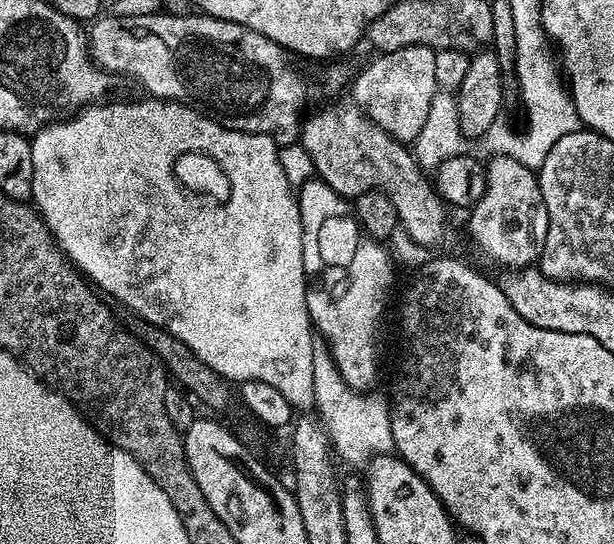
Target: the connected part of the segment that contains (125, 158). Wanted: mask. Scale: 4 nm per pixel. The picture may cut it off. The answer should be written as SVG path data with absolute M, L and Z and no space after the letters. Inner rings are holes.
M143 96L140 102L107 102L111 100L103 100L98 104L92 104L83 107L82 110L64 117L62 120L56 120L50 126L44 126L30 139L32 156L33 156L33 176L32 176L32 192L31 198L36 210L39 211L43 222L51 229L51 234L54 236L63 253L79 267L80 271L108 299L116 298L120 302L120 307L126 308L140 314L145 320L149 320L153 324L157 324L162 330L167 330L173 336L177 336L177 340L181 340L186 346L194 352L198 358L205 360L205 364L209 364L209 368L213 368L219 373L222 378L230 380L235 384L242 384L249 380L261 380L265 384L273 384L273 388L277 388L281 392L281 396L285 396L285 400L289 400L289 404L296 411L307 412L315 405L314 390L313 390L313 354L317 351L317 338L313 333L313 323L309 312L307 311L307 278L303 275L303 229L301 228L301 212L299 211L299 199L296 191L289 188L286 180L286 174L281 168L281 161L278 159L280 147L277 145L274 138L270 134L254 134L253 132L241 132L233 128L225 128L219 122L214 122L212 118L208 118L206 114L195 110L187 105L186 102L172 102L170 98L157 98L154 96ZM185 154L208 154L213 160L217 160L217 164L221 164L221 168L227 173L229 179L229 187L231 186L231 195L228 196L227 202L223 202L220 206L206 206L200 195L190 193L184 190L183 185L179 182L179 174L177 173L177 163ZM115 266L151 266L151 270L115 270Z

